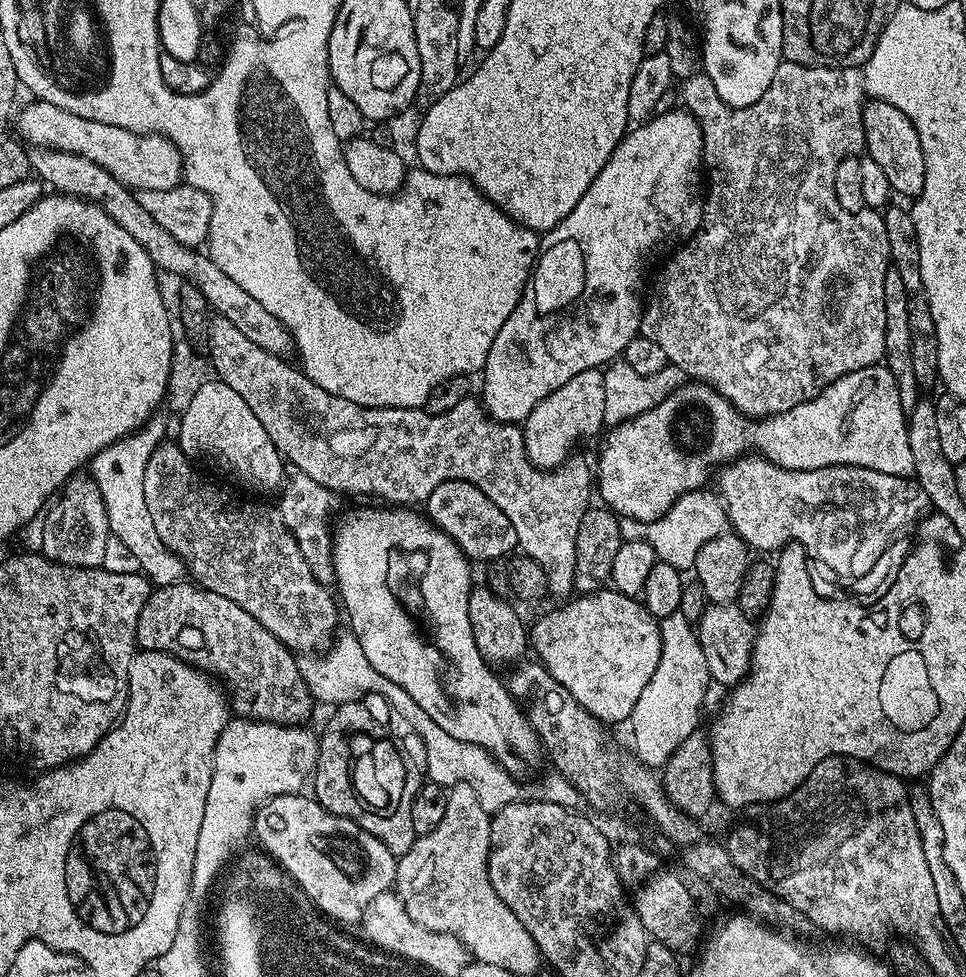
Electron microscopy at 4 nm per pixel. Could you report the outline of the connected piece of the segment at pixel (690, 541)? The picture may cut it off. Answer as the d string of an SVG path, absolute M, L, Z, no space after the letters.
M697 490L687 492L674 502L672 509L662 518L657 520L624 520L622 531L629 540L645 540L654 546L657 557L663 563L675 564L677 566L695 565L698 558L698 550L710 538L729 531L728 511L724 509L724 501L720 499L715 491Z

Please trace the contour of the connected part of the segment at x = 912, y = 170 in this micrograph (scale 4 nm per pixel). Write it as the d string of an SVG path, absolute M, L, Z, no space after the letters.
M869 99L864 106L864 146L867 155L882 166L886 178L892 180L892 187L897 197L919 196L926 178L926 158L922 154L922 142L918 138L918 130L914 130L914 122L898 110L898 106L890 106L885 100Z

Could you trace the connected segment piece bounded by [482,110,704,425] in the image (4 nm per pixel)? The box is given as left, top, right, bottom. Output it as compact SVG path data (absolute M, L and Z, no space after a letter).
M686 110L679 111L661 111L625 132L618 142L614 154L610 154L606 166L602 166L598 178L594 178L594 182L590 182L590 190L586 190L586 194L582 194L582 198L578 198L578 206L574 206L574 210L570 210L570 214L566 214L566 218L562 218L562 222L558 222L550 231L543 233L536 263L532 265L532 271L528 277L528 285L520 296L518 306L514 306L514 314L510 314L510 318L506 318L506 322L502 322L502 330L498 330L498 338L494 338L494 346L490 346L490 354L482 369L482 377L484 376L482 403L485 411L490 413L493 420L499 420L503 424L519 425L527 420L529 414L534 410L534 406L538 406L538 402L542 402L542 398L554 394L554 390L558 390L558 386L562 386L563 383L570 382L570 378L574 378L574 374L582 374L582 370L590 370L591 368L603 369L612 361L623 357L626 342L630 342L630 338L634 338L641 331L646 303L644 271L648 268L648 259L651 258L652 251L655 250L656 244L676 246L691 238L699 230L700 220L704 216L704 201L702 199L704 139L696 119Z

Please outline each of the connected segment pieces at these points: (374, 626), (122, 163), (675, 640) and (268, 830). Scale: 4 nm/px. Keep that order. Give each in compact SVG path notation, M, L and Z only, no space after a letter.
M384 506L384 509L356 508L353 512L345 514L344 521L341 524L339 521L335 525L332 542L332 565L336 575L334 588L338 593L339 603L346 613L346 620L352 623L352 628L350 628L351 635L359 636L362 654L366 654L366 659L369 660L370 666L374 666L374 670L378 670L378 674L390 678L390 682L394 682L399 688L406 690L406 694L410 694L410 698L414 698L414 702L418 702L418 706L422 706L422 710L426 710L426 714L430 714L430 718L434 722L438 722L438 726L442 726L442 730L446 730L446 734L450 734L450 738L458 738L462 742L477 744L479 748L487 750L504 767L509 776L521 778L520 776L527 774L528 768L539 766L540 756L542 760L542 745L539 738L536 737L536 731L530 726L523 708L509 694L505 681L501 677L499 680L492 673L495 672L493 665L484 659L484 655L481 654L474 642L474 634L470 630L470 614L468 613L470 594L474 587L472 568L470 566L472 564L463 550L441 528L435 528L427 515L420 513L419 516L416 512L419 511L413 510L408 506Z
M33 99L31 103L20 112L19 135L29 145L82 154L82 158L98 162L102 170L137 193L170 190L184 180L184 160L180 151L164 136L157 136L154 132L131 132L122 126L106 126L106 122L78 118L78 114L70 114L70 110L62 110L62 106L54 106L45 100Z
M680 611L670 614L660 621L660 637L662 658L658 658L658 666L650 682L646 682L646 687L642 689L638 702L634 702L630 717L631 751L640 763L653 770L663 769L670 754L701 727L700 707L704 704L704 695L710 685L706 654L702 654L702 646L692 622L684 618Z
M291 792L263 801L254 817L254 836L260 839L259 847L284 869L329 921L355 925L363 920L374 898L395 885L398 857L350 817L331 813L311 795L304 795Z

